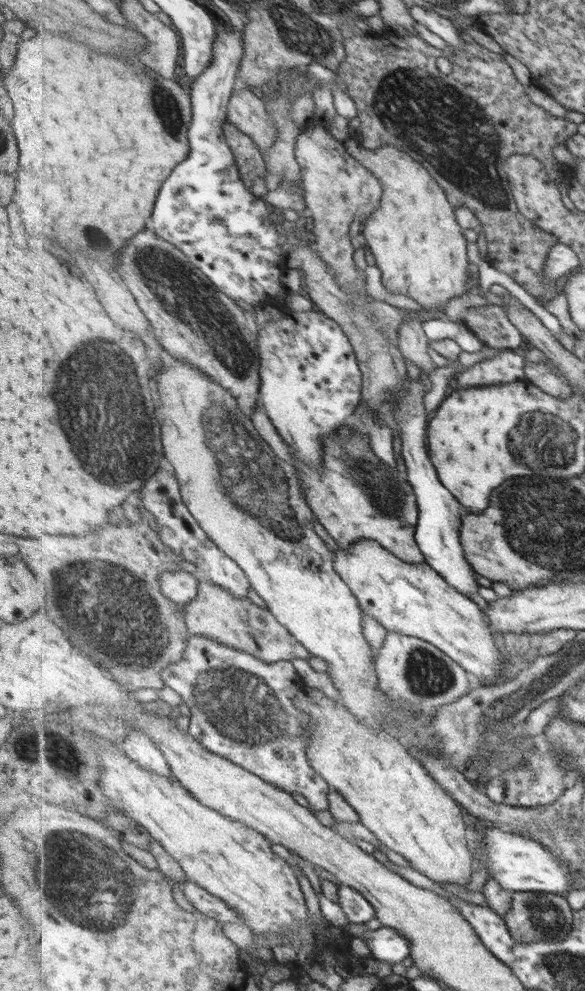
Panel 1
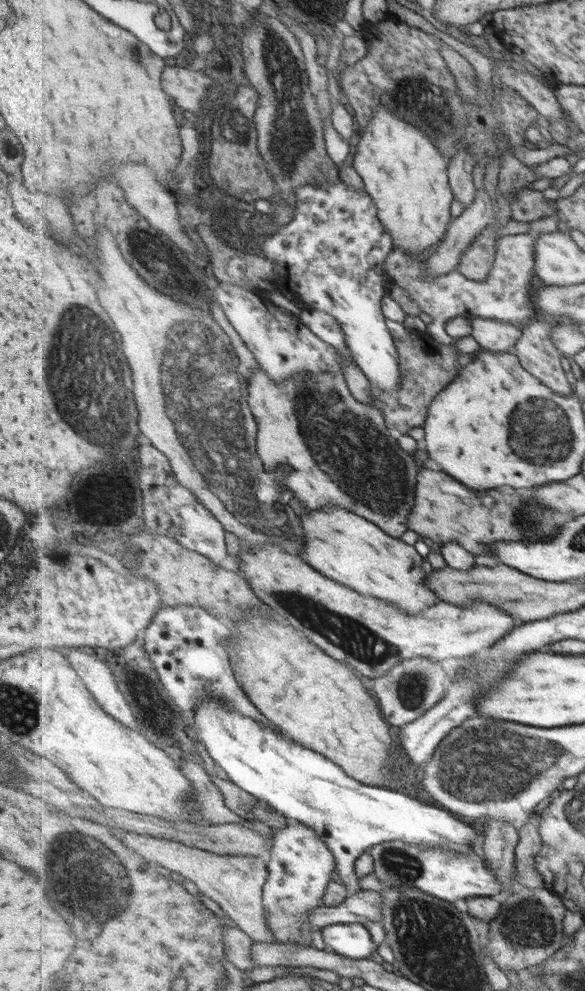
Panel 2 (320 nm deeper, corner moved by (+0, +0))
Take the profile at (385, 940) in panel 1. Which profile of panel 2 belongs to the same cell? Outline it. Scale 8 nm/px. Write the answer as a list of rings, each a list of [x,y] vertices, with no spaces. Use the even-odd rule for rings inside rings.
[[[332,924],[322,928],[325,942],[335,952],[351,959],[369,959],[377,946],[364,924]]]

